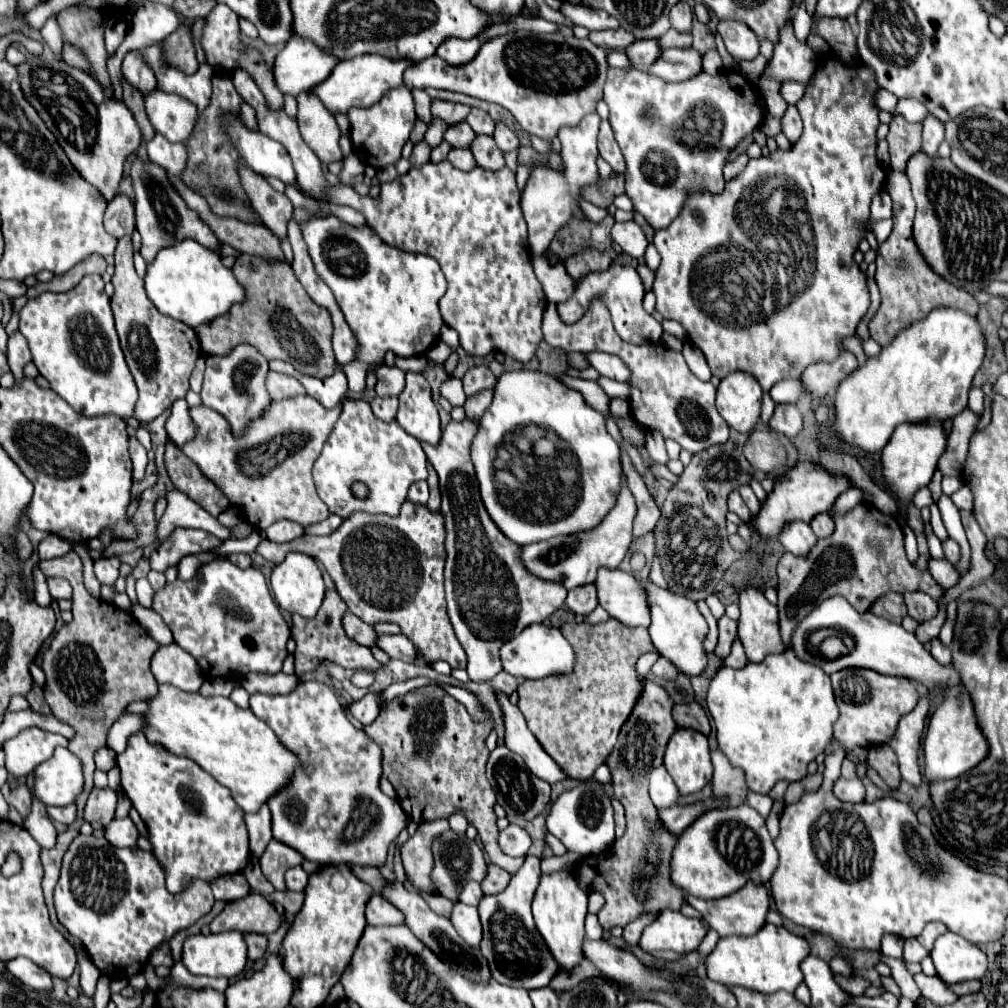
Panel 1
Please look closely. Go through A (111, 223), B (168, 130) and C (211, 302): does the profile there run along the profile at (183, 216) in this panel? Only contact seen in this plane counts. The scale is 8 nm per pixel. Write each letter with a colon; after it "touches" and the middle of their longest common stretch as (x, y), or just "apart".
A: touches (135, 216)
B: apart
C: touches (180, 241)

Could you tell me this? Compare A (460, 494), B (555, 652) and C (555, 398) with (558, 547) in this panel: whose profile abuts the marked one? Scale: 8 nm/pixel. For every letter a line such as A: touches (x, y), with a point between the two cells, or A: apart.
A: touches (537, 576)
B: apart
C: touches (582, 529)

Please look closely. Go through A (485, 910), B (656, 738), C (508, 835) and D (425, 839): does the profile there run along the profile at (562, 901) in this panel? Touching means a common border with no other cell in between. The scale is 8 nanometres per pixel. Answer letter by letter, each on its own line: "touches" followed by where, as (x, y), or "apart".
A: touches (537, 928)
B: touches (577, 883)
C: apart
D: apart

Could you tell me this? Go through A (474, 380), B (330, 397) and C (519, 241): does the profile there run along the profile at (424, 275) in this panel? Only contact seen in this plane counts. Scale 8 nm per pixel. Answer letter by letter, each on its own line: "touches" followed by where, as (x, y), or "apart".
A: apart
B: touches (345, 377)
C: touches (421, 253)

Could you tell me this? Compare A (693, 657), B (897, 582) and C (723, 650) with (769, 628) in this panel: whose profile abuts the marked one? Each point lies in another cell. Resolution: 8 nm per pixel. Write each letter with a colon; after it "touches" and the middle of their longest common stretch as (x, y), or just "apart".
A: apart
B: touches (778, 627)
C: touches (736, 629)

